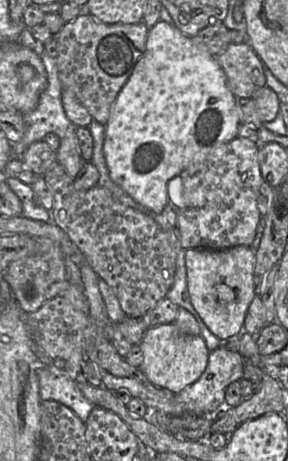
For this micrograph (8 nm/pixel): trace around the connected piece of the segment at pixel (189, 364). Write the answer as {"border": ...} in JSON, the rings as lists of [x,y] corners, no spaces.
{"border":[[[175,323],[149,327],[140,342],[143,362],[139,369],[157,387],[177,394],[194,383],[204,372],[210,351],[201,335],[183,332]]]}

